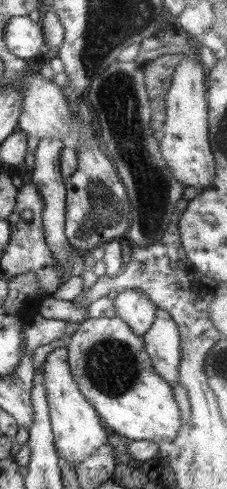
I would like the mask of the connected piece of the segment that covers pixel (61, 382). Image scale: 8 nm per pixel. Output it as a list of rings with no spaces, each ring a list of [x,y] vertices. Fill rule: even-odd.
[[[63,346],[50,352],[43,365],[43,371],[45,374],[46,402],[50,408],[51,429],[53,430],[56,454],[59,461],[61,458],[75,468],[107,443],[111,431],[81,394],[67,361],[68,353],[68,349]]]

